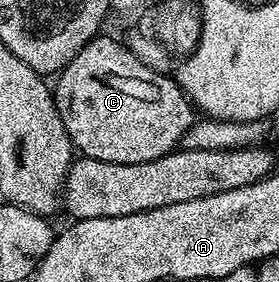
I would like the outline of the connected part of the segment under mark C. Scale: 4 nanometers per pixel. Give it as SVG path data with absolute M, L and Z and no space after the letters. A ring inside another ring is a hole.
M97 36L92 38L83 48L78 51L65 64L63 70L60 71L58 77L54 82L54 97L56 100L56 107L58 108L58 116L62 116L62 124L66 128L66 132L70 136L73 147L83 157L93 158L94 160L106 160L114 164L142 164L143 162L153 162L162 156L171 154L173 150L177 149L183 143L186 132L191 129L198 121L197 111L194 109L191 101L184 94L184 90L176 81L175 77L168 74L156 74L150 68L146 68L146 64L142 64L142 60L138 60L138 56L134 56L134 52L128 50L127 45L123 41L115 42L112 38L104 38L105 36Z

